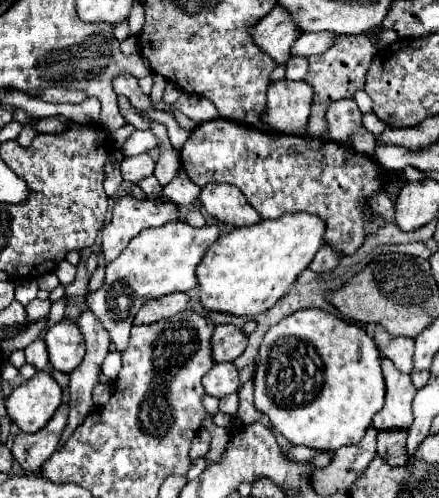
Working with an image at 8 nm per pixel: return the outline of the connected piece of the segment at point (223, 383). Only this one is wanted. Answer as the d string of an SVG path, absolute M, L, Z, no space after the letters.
M215 364L203 376L203 388L209 396L223 398L239 390L239 374L233 364Z

